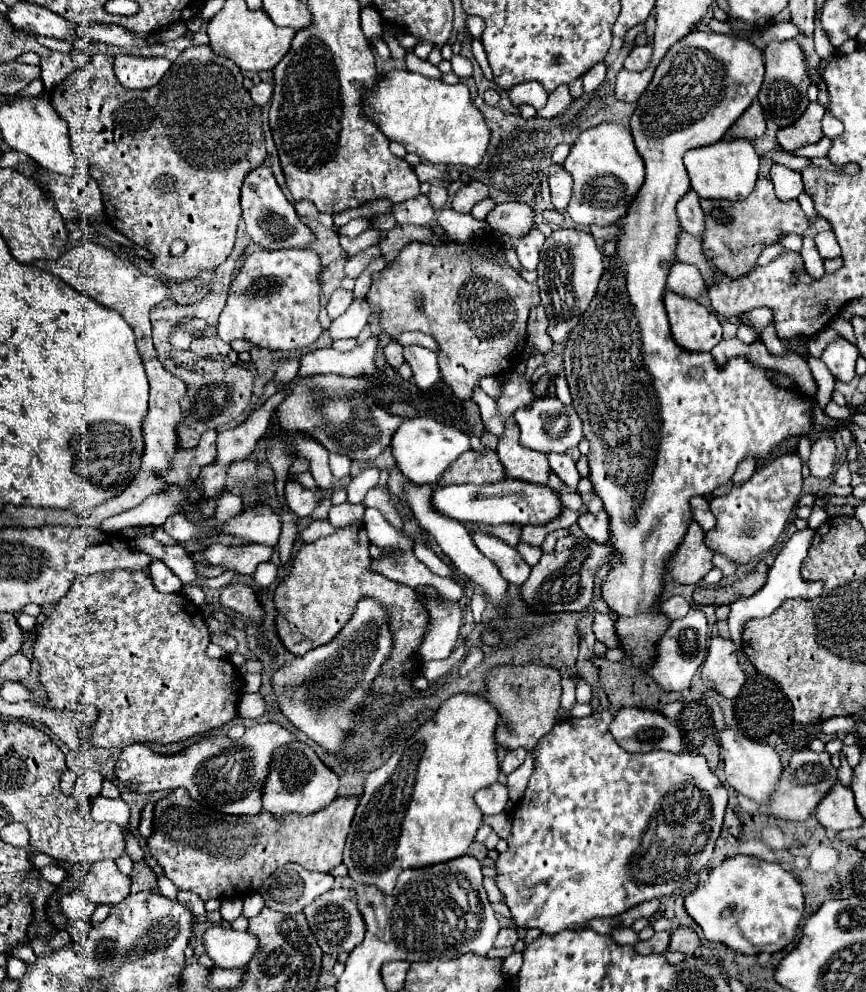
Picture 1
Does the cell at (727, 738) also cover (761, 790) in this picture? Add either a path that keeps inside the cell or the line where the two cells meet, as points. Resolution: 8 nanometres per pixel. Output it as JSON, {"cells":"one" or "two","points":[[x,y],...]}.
{"cells":"one","points":[[745,766]]}

